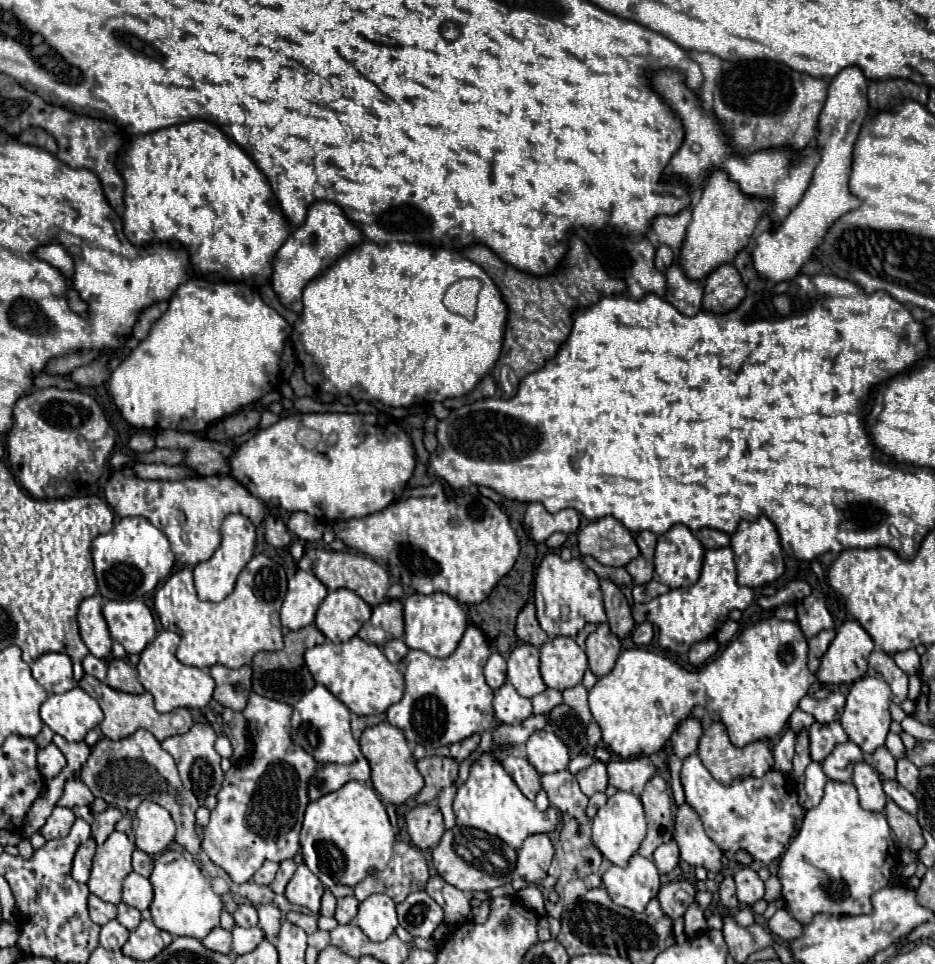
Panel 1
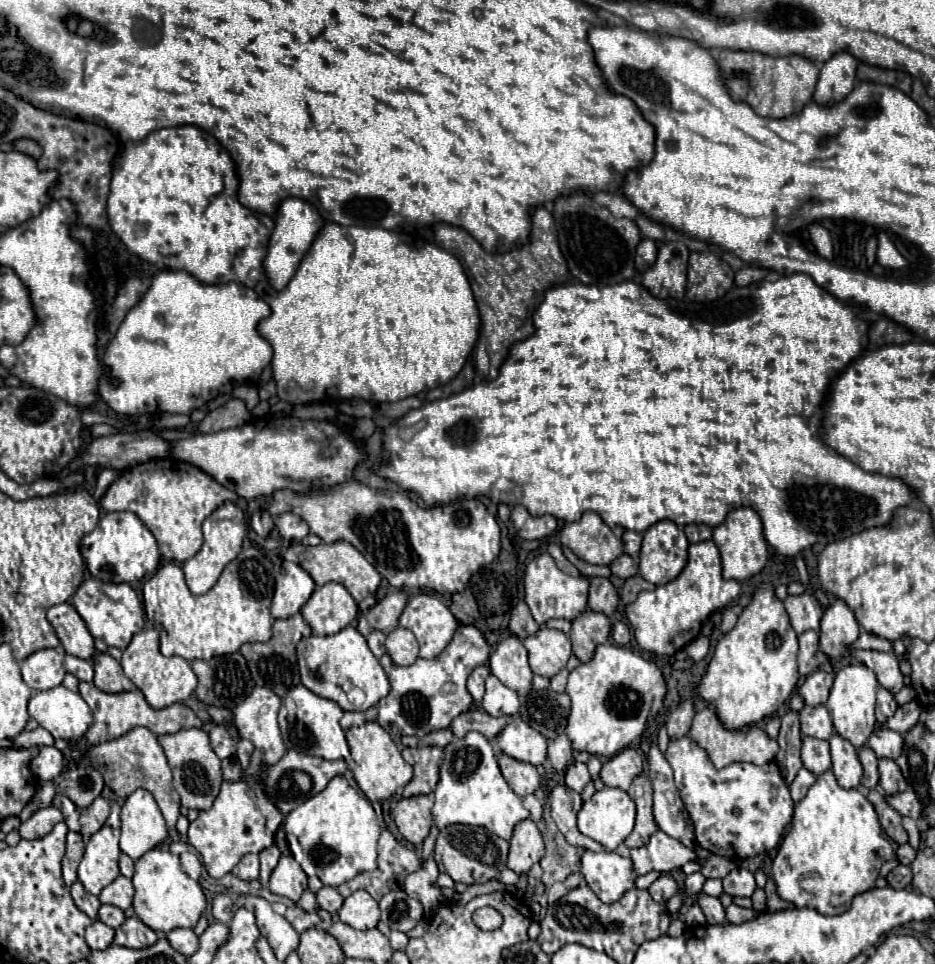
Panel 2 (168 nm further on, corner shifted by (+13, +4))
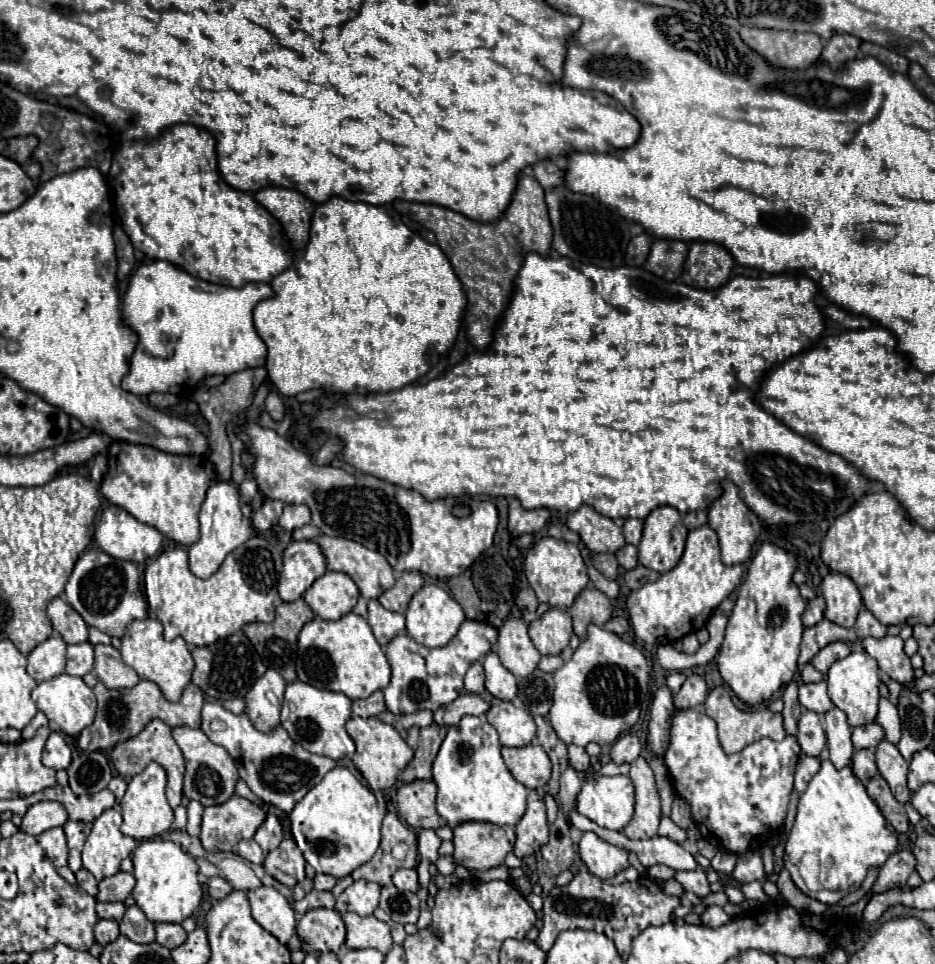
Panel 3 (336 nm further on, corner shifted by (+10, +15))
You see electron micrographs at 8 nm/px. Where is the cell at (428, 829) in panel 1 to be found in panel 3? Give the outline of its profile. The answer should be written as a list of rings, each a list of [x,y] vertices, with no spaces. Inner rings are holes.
[[[412,781],[398,789],[398,813],[414,829],[438,829],[446,821],[436,813],[436,783]]]

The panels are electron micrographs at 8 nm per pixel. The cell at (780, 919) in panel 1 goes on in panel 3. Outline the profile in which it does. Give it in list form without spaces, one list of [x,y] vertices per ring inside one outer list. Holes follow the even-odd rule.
[[[724,891],[710,893],[710,895],[706,895],[706,897],[702,899],[702,905],[704,905],[704,907],[708,907],[708,905],[720,905],[720,907],[724,907],[726,903],[728,903],[728,897],[726,897]]]

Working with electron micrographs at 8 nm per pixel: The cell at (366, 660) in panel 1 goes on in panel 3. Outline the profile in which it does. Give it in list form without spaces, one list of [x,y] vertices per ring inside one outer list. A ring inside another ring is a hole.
[[[348,613],[338,621],[324,621],[314,617],[298,635],[298,679],[316,687],[344,693],[348,699],[364,699],[374,691],[384,689],[390,681],[390,665],[376,641],[368,621],[356,613]]]

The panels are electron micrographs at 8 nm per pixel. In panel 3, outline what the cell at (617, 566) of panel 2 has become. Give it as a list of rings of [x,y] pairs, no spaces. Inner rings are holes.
[[[624,545],[624,549],[616,551],[616,561],[626,571],[634,569],[638,565],[638,549],[634,545]]]

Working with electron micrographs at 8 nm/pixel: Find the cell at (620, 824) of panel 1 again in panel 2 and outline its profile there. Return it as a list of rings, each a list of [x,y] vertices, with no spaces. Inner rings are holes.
[[[609,786],[595,792],[593,798],[583,804],[583,808],[579,810],[579,818],[577,818],[579,832],[589,836],[591,840],[599,842],[605,850],[615,850],[619,844],[623,844],[625,838],[631,834],[633,824],[635,824],[633,800],[629,798],[627,792],[623,792],[619,788],[609,788]]]

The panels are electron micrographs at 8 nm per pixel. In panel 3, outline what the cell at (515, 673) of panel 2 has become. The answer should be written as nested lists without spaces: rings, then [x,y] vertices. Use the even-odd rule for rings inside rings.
[[[514,617],[502,623],[498,633],[496,653],[502,665],[514,677],[528,677],[538,667],[538,661],[542,657],[528,637],[528,625],[522,619]]]

